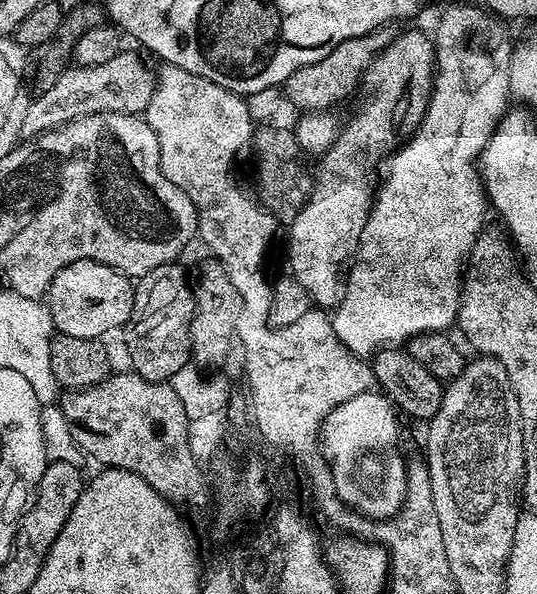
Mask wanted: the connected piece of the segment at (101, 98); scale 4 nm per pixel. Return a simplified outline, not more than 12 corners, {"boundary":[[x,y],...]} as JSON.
{"boundary":[[128,49],[69,66],[24,111],[34,139],[81,115],[147,112],[154,75]]}

